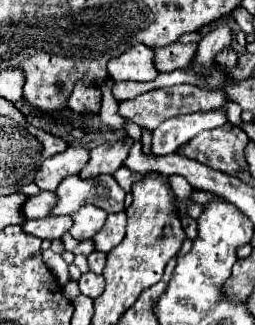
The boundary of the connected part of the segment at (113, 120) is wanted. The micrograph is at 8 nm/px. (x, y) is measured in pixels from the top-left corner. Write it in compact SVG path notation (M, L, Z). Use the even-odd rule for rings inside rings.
M106 78L104 82L98 84L98 88L102 90L102 108L98 118L116 130L126 130L126 120L118 114L118 100L112 94L112 84L114 84L112 78Z

